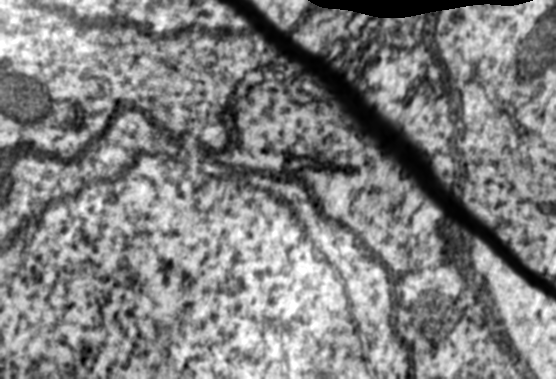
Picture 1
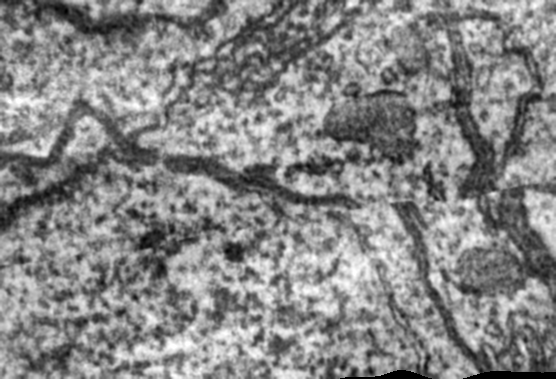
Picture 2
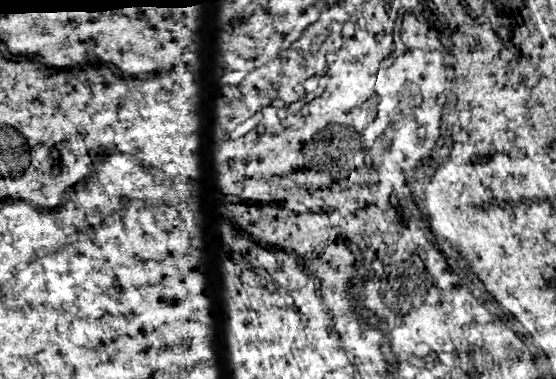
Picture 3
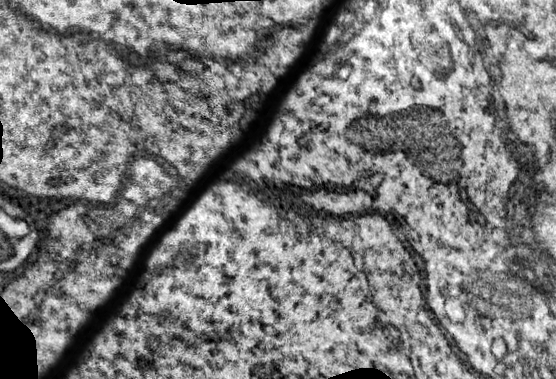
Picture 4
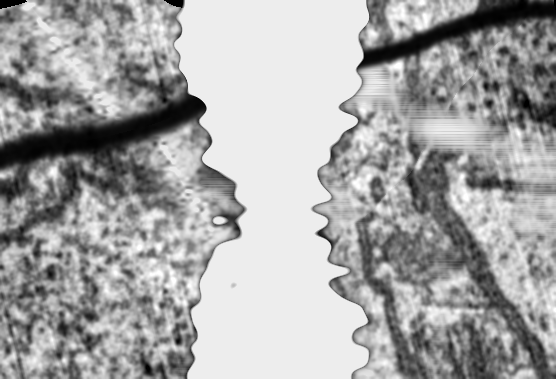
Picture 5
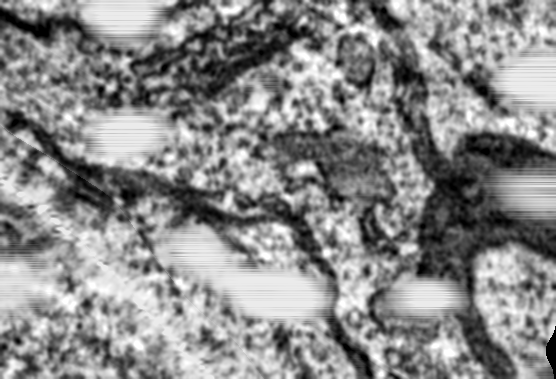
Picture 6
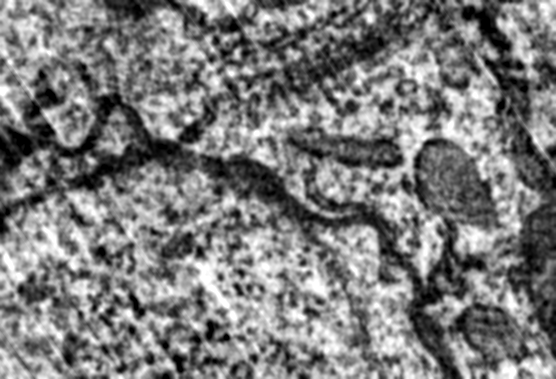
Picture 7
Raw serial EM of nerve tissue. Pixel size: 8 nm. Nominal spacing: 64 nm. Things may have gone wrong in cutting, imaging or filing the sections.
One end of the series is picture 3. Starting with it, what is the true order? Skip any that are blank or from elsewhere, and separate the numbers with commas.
3, 1, 5, 2, 4, 6, 7

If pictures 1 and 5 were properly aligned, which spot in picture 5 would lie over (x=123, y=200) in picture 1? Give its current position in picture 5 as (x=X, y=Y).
(x=71, y=238)

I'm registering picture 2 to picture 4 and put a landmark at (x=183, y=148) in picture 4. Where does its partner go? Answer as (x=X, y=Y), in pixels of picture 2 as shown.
(x=115, y=103)

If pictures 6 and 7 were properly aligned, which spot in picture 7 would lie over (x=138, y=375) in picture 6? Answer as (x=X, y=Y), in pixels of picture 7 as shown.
(x=175, y=321)

